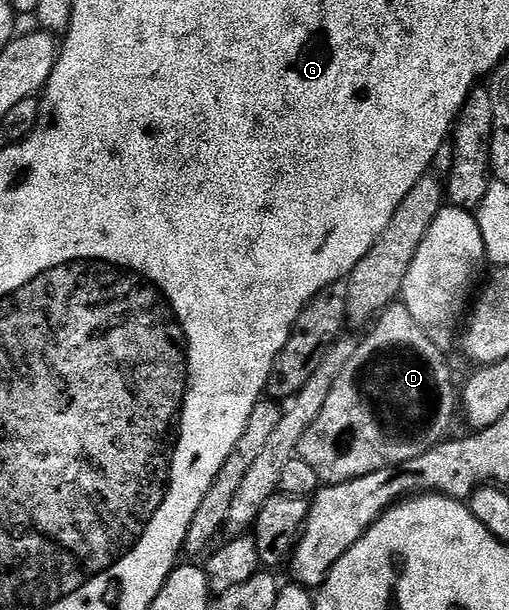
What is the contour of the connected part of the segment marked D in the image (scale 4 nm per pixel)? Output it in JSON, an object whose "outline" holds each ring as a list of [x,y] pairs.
{"outline":[[[402,301],[381,311],[370,330],[364,340],[357,342],[354,357],[350,357],[346,369],[338,373],[338,381],[334,381],[322,413],[318,413],[314,425],[306,429],[300,442],[299,458],[314,468],[324,485],[354,481],[378,473],[378,469],[401,467],[414,461],[414,457],[422,457],[422,453],[438,446],[449,434],[448,426],[456,413],[458,415],[458,387],[452,384],[452,371],[439,345],[432,340],[435,338],[414,321]]]}

